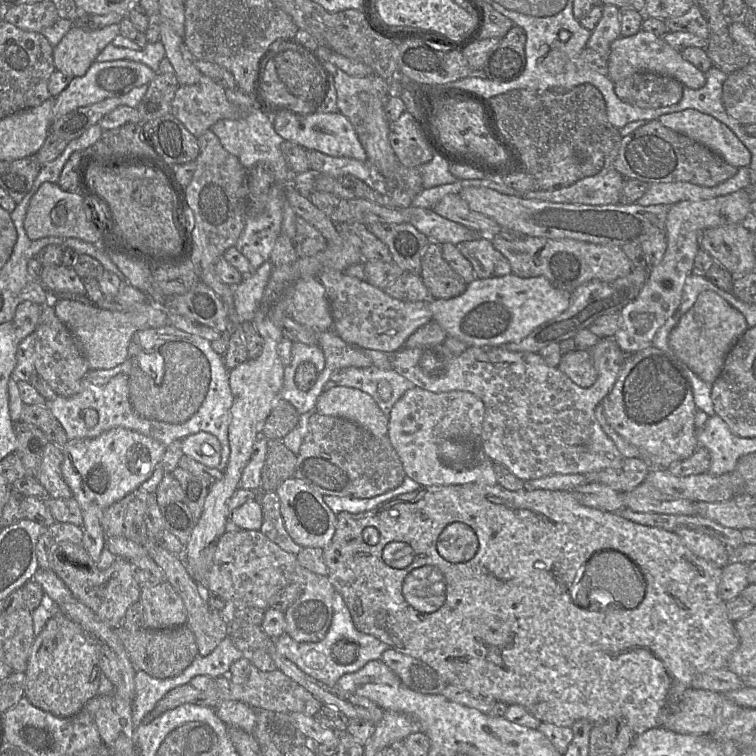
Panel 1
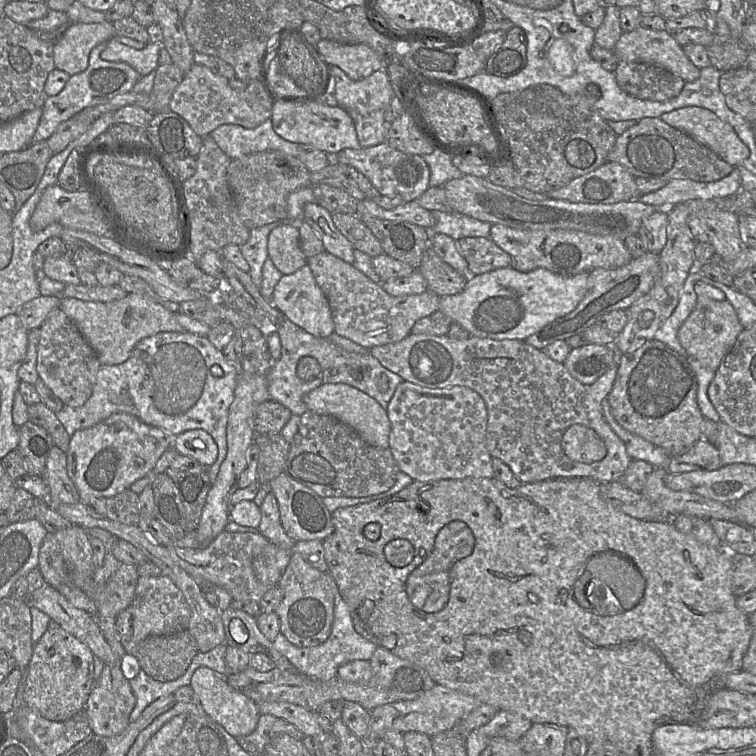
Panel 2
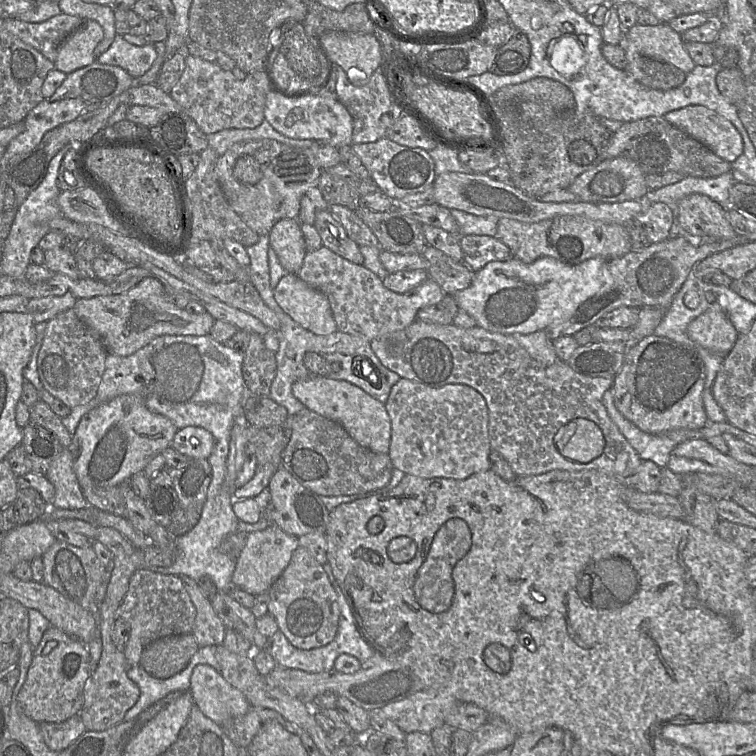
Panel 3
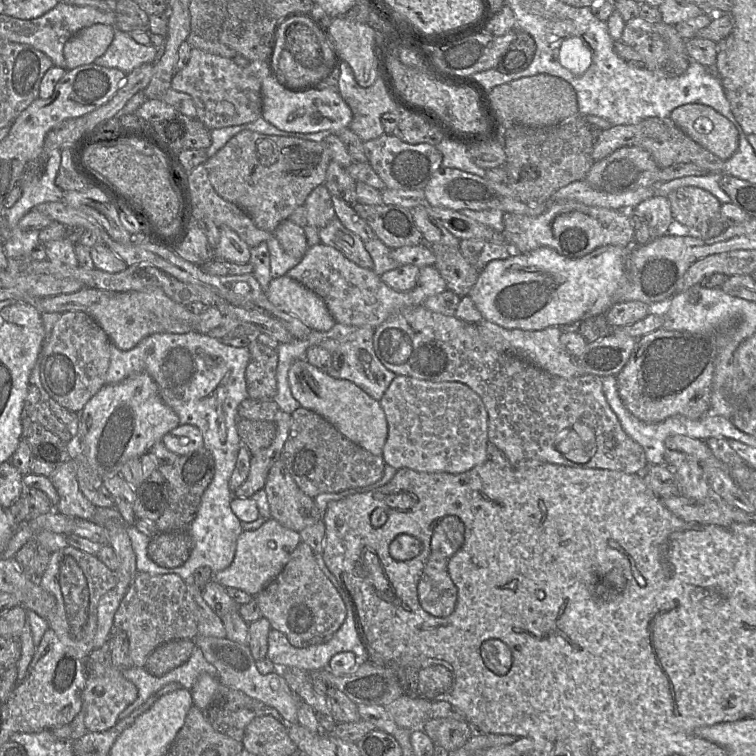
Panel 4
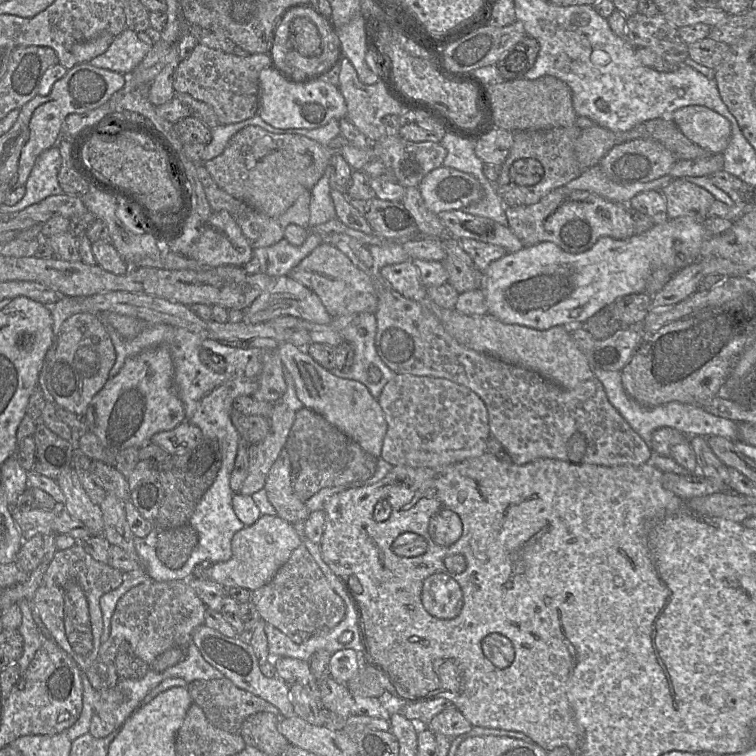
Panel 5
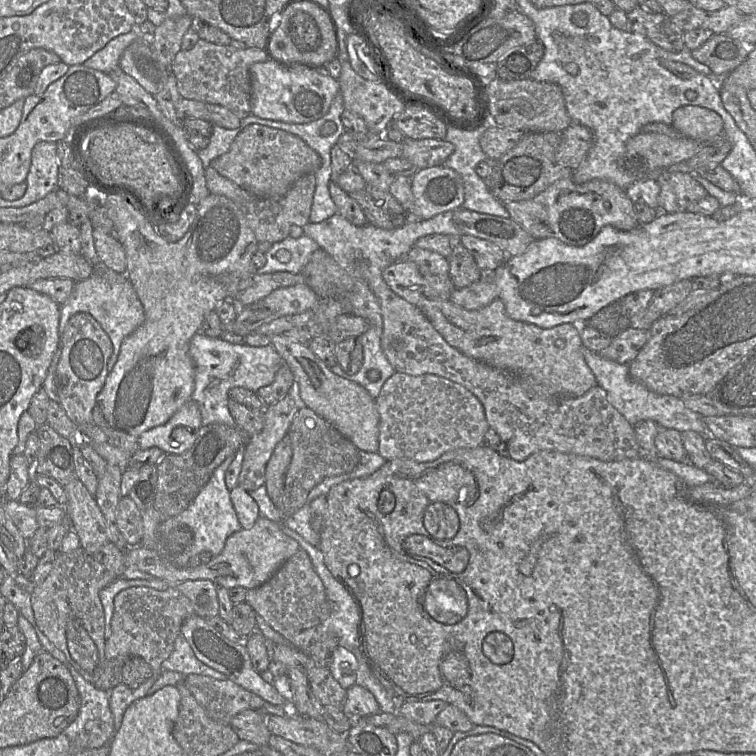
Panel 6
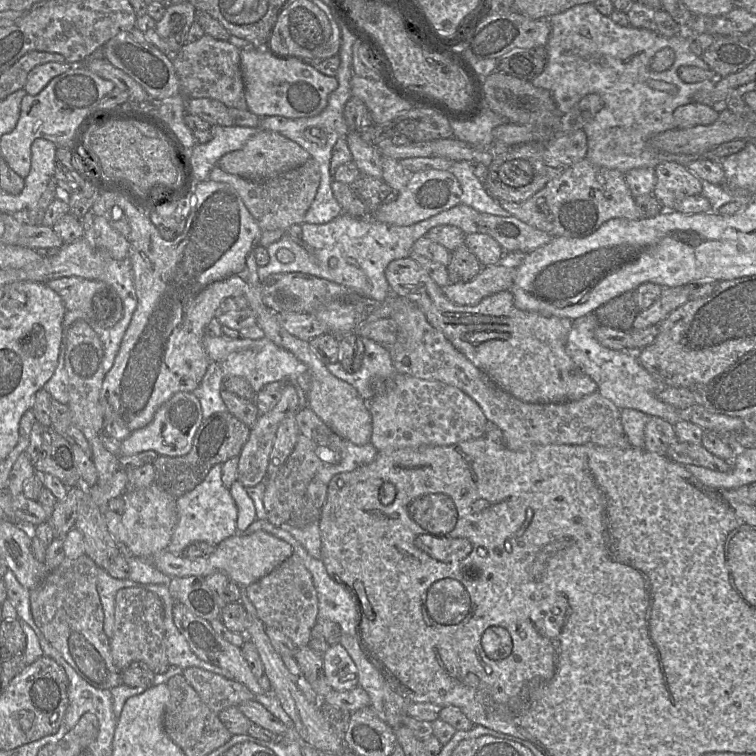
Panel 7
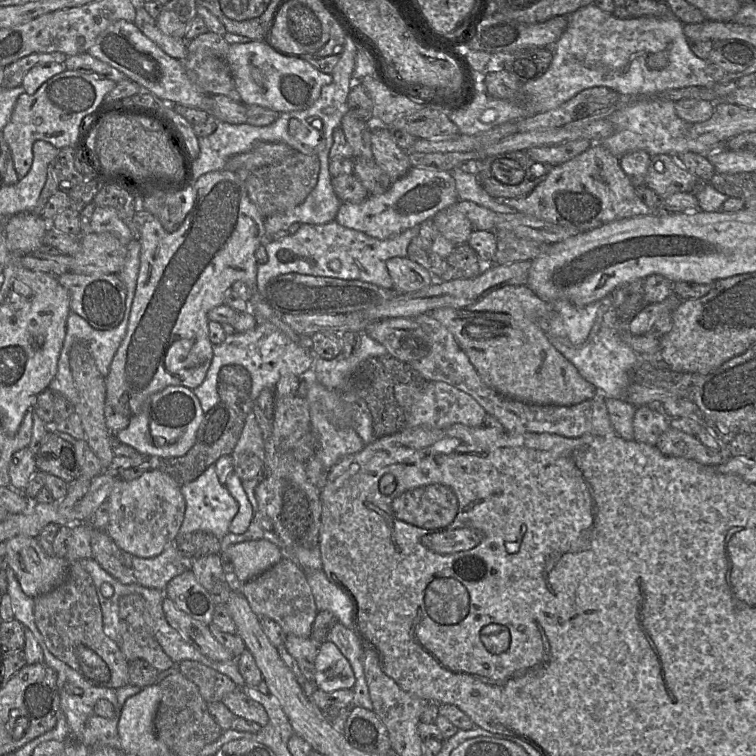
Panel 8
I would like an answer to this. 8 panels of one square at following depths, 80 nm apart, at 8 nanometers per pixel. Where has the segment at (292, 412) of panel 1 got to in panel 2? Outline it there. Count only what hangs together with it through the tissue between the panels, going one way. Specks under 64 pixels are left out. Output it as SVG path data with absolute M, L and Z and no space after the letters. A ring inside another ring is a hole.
M268 399L260 403L253 416L253 429L256 434L281 434L281 430L292 416L284 405Z

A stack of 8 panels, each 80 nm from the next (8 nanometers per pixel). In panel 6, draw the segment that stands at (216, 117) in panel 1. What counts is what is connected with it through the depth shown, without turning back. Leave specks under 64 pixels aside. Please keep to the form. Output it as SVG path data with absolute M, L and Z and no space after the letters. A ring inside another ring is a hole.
M203 39L189 50L180 50L172 62L172 73L182 98L226 107L238 118L251 115L250 67L256 62L268 61L263 49L247 47L237 49L231 45L218 45Z

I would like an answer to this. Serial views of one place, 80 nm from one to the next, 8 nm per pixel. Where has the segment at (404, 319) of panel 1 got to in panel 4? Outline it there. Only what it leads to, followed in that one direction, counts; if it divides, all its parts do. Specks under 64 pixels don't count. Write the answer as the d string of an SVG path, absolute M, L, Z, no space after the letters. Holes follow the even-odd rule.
M321 242L308 247L301 261L286 275L320 296L335 323L355 327L376 328L390 316L406 308L420 305L428 297L447 289L443 277L432 265L420 268L417 284L413 289L406 292L395 291L383 283L372 269L356 265L337 249Z

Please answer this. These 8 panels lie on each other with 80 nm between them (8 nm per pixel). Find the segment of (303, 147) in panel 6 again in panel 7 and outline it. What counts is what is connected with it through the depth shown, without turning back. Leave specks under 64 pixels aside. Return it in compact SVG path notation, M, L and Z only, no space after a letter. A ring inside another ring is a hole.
M261 131L251 137L241 149L222 156L217 166L227 173L246 179L264 180L296 168L310 158L310 154L304 148L287 137L274 131Z

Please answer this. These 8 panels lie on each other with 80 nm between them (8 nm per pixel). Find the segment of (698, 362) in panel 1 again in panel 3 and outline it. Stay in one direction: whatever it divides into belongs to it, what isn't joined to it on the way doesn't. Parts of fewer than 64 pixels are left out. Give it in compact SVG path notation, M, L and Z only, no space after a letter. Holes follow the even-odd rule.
M715 302L689 323L687 334L693 343L720 356L727 356L738 338L727 314Z

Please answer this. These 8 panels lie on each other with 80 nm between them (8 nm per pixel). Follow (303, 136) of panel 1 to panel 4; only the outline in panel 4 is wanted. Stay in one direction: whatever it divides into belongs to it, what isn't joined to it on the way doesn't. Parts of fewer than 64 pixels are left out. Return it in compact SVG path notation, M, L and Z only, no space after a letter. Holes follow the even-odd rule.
M271 76L262 82L262 118L286 132L315 133L328 130L338 133L349 127L352 111L339 92L330 89L316 89L294 93L283 89Z

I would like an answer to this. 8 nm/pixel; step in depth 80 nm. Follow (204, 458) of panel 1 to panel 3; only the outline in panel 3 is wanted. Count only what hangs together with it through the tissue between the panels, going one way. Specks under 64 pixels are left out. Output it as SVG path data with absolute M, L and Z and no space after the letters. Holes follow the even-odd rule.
M187 426L177 430L171 447L190 458L208 459L214 448L214 437L202 427Z

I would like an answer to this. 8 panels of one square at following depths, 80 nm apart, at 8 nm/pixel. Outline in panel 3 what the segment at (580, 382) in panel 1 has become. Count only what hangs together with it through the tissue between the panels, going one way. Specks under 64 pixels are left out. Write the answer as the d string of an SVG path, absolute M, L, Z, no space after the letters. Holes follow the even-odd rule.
M623 341L579 346L566 362L575 372L590 377L614 377L621 369L628 345Z

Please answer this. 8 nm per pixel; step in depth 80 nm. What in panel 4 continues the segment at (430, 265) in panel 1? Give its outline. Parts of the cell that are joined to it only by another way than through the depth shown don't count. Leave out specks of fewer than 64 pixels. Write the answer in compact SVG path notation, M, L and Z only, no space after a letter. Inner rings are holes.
M428 244L435 255L434 267L446 282L447 289L460 297L467 295L475 285L480 271L462 255L459 247Z

